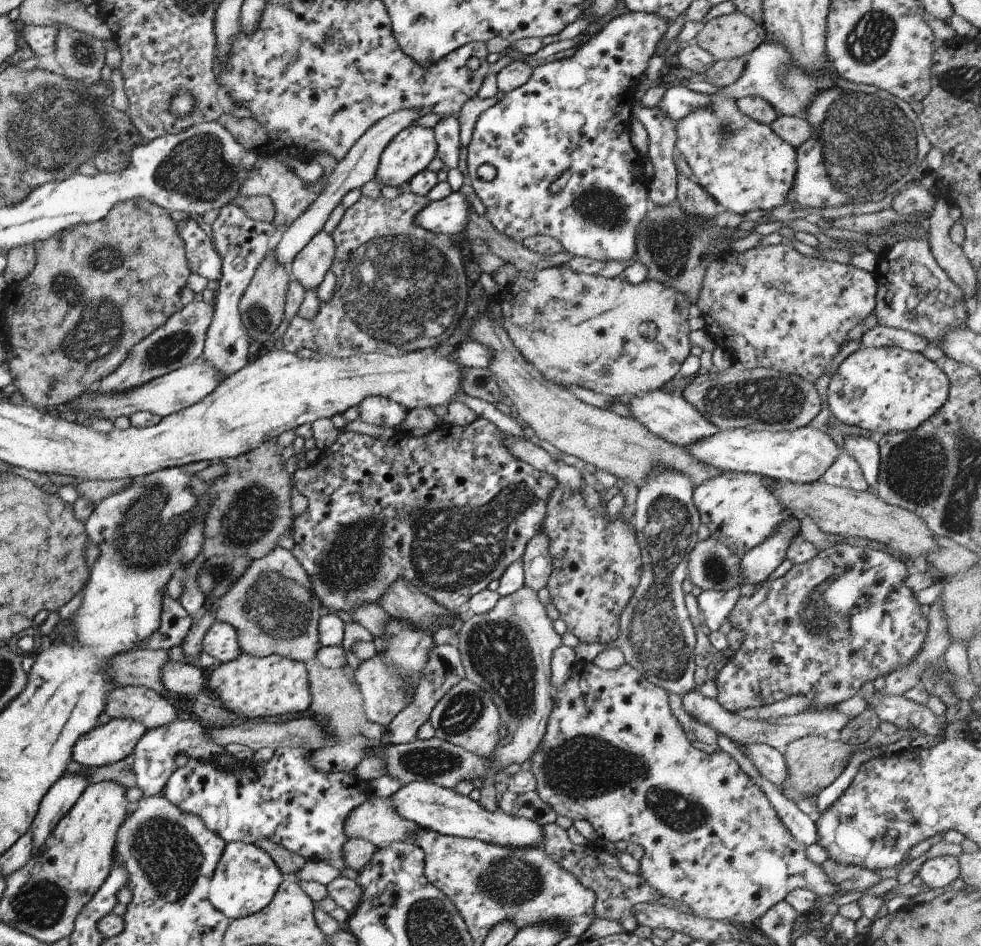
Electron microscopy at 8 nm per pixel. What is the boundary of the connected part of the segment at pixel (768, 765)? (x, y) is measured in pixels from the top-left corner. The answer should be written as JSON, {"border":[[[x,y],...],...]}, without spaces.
{"border":[[[750,743],[739,748],[758,769],[763,779],[770,780],[776,786],[785,781],[787,767],[782,751],[762,743]]]}

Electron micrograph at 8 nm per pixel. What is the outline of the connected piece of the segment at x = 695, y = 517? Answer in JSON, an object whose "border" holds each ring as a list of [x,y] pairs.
{"border":[[[658,467],[647,477],[646,484],[638,491],[636,503],[633,505],[633,527],[638,546],[641,550],[641,577],[628,604],[624,607],[619,620],[619,635],[614,641],[614,648],[623,652],[626,664],[642,673],[653,685],[669,692],[677,692],[681,696],[697,688],[695,683],[695,646],[697,636],[695,626],[688,616],[684,604],[682,582],[688,577],[688,558],[698,544],[698,529],[701,516],[693,501],[694,486],[692,481],[678,471]]]}

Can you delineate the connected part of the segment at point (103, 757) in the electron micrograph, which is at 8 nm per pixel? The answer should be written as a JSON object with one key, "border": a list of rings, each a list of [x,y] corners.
{"border":[[[112,719],[83,734],[72,747],[72,761],[81,765],[101,767],[133,754],[136,743],[147,728],[138,721]]]}

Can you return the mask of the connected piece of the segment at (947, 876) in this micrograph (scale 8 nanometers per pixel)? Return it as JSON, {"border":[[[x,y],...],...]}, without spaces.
{"border":[[[943,855],[926,860],[916,875],[922,878],[923,885],[926,885],[928,890],[931,888],[944,889],[944,886],[960,877],[960,871],[960,863],[955,856]]]}

